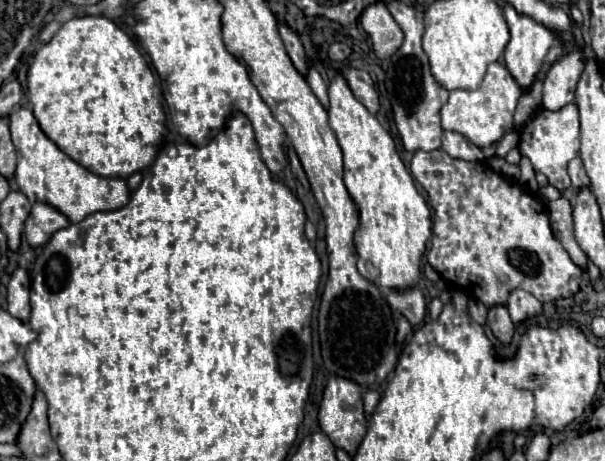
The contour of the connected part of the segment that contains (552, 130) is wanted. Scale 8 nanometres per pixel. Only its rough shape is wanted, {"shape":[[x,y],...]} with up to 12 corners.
{"shape":[[578,108],[542,110],[520,134],[522,156],[564,194],[578,156]]}

